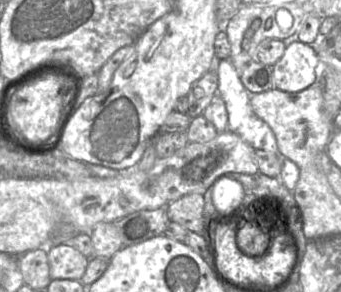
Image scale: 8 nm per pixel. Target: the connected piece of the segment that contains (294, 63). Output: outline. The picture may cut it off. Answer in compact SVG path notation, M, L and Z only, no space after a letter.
M299 40L290 43L273 66L273 81L274 89L291 93L321 81L321 62L312 46Z

